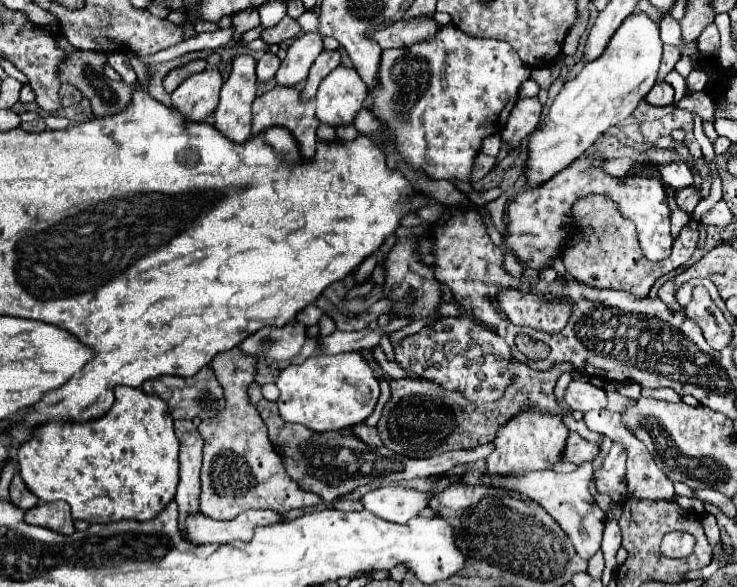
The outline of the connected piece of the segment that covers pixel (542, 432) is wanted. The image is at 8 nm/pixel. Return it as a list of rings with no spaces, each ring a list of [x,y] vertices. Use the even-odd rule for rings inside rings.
[[[522,410],[522,414],[514,416],[502,430],[498,430],[494,438],[494,450],[486,458],[488,474],[512,474],[512,472],[530,472],[550,468],[560,460],[568,430],[562,426],[562,418],[558,414],[538,414],[538,410]]]

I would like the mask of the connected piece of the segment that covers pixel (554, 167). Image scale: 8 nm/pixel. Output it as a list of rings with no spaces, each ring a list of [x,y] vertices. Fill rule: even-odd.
[[[644,12],[628,16],[610,38],[602,56],[588,62],[582,72],[560,90],[546,114],[544,124],[530,136],[530,156],[526,162],[530,186],[550,180],[572,160],[584,154],[602,132],[626,120],[656,84],[660,58],[660,24]]]

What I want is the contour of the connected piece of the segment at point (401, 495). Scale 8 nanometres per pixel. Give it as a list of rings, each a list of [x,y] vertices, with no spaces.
[[[384,486],[366,492],[360,502],[364,510],[376,514],[382,520],[406,524],[412,516],[420,514],[428,506],[428,494],[402,486]]]

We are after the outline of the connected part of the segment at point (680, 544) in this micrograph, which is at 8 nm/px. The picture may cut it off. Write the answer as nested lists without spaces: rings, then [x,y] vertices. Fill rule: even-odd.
[[[668,532],[662,538],[662,554],[666,554],[666,558],[686,558],[694,552],[696,546],[696,538],[688,532]]]

